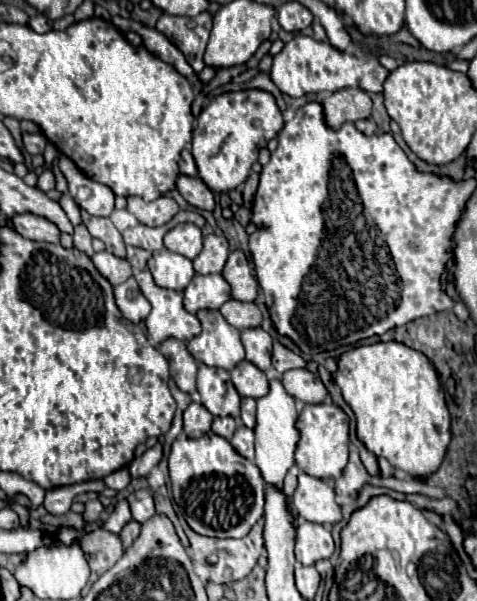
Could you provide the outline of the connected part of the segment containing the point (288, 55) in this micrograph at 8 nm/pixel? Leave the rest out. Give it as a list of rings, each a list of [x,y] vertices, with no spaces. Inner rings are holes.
[[[294,36],[284,44],[282,52],[274,56],[270,78],[272,82],[288,96],[304,96],[310,92],[332,94],[342,88],[362,88],[366,92],[382,92],[382,84],[388,76],[388,70],[376,60],[368,56],[356,56],[348,52],[340,52],[330,42],[318,42],[310,36]]]

